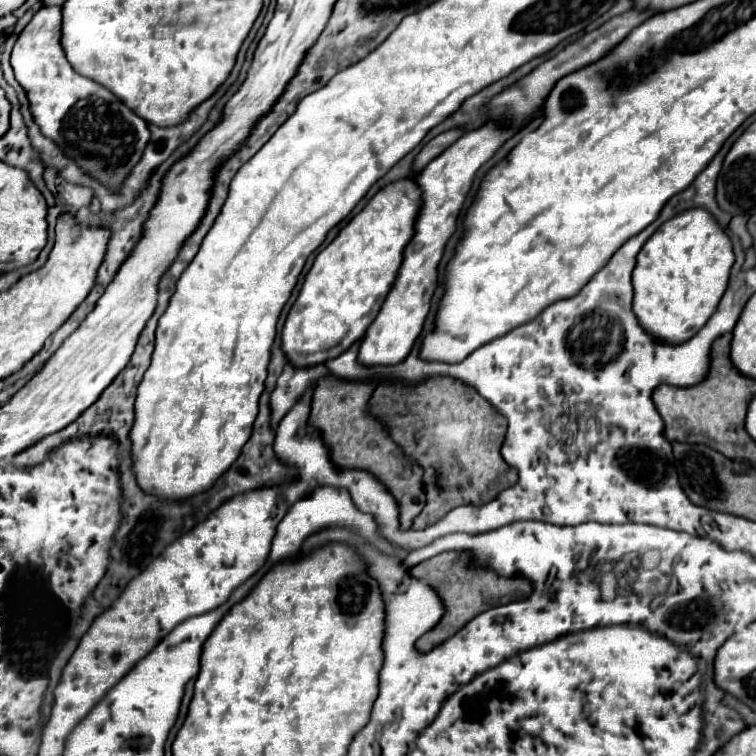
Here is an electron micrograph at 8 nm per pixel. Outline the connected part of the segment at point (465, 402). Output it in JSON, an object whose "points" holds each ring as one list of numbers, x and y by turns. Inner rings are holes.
{"points":[[451,377,429,379,425,383,419,383,419,387,405,387,401,383,381,385,373,391,367,411,389,431,391,439,405,451,405,455,417,461,423,469,423,487,427,503,413,521,411,529,425,529,443,519,451,509,459,505,481,507,491,499,495,499,503,489,509,489,517,483,517,469,507,465,505,459,501,457,501,445,507,433,505,419,473,387,467,387]]}

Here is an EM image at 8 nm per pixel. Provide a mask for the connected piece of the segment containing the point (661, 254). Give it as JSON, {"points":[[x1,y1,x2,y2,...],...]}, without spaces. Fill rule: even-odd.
{"points":[[689,209,669,219,637,255,633,271,633,313,657,341,679,345,689,341,715,313,735,261,731,239,703,209]]}

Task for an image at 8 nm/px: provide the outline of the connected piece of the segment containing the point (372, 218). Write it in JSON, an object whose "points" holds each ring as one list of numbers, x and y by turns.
{"points":[[411,179,383,187,315,257,281,331,281,351,291,363,297,367,327,363,363,337,395,281,403,249,413,235,419,199,419,189]]}

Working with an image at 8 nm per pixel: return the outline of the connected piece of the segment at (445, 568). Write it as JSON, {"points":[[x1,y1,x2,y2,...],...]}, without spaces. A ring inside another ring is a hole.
{"points":[[455,551,441,553,437,557,429,559,429,561,423,561,419,565,411,567,409,575,413,575,415,579,427,581,429,587,435,589,435,593,439,595,439,599,443,601,443,607,445,607,441,621,417,639,415,647,421,653,427,653,435,645,447,641,451,635,455,635,461,627,465,627,479,613,487,611,491,607,497,607,497,605,505,605,505,603,511,603,511,601,525,599,531,593,529,581,525,581,521,577,515,577,515,579,497,577,493,571,487,571,487,569,471,569,471,567,467,567,467,553,455,553],[451,605,453,605,453,609,451,609]]}

